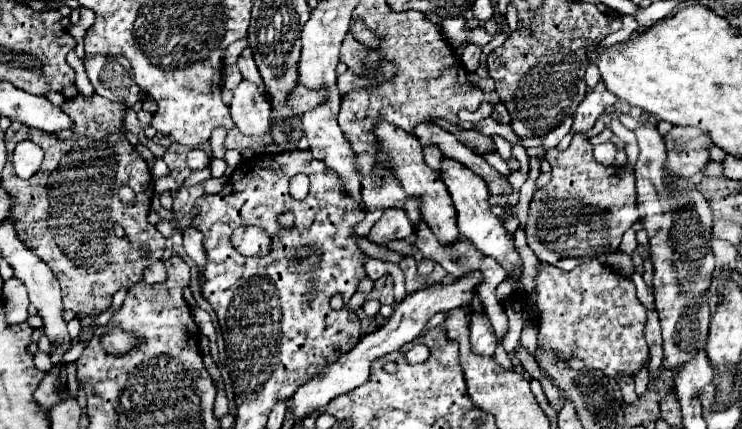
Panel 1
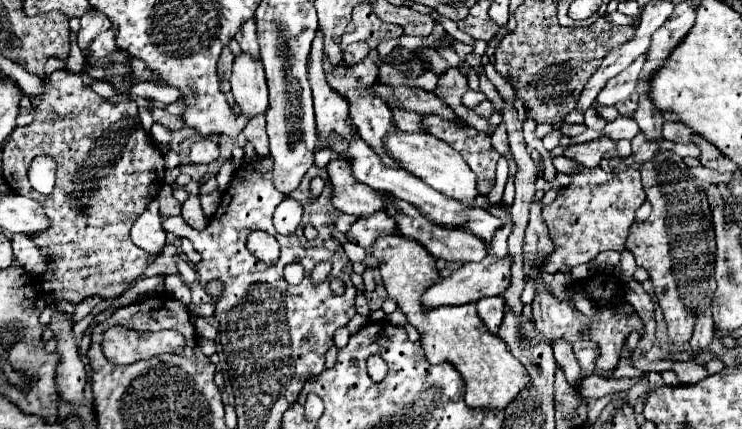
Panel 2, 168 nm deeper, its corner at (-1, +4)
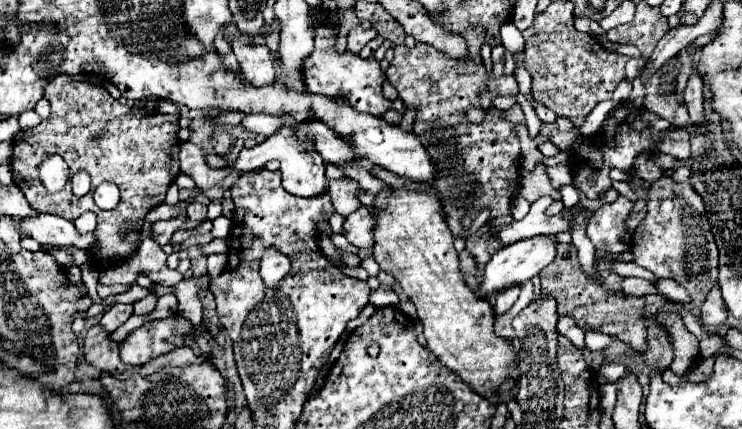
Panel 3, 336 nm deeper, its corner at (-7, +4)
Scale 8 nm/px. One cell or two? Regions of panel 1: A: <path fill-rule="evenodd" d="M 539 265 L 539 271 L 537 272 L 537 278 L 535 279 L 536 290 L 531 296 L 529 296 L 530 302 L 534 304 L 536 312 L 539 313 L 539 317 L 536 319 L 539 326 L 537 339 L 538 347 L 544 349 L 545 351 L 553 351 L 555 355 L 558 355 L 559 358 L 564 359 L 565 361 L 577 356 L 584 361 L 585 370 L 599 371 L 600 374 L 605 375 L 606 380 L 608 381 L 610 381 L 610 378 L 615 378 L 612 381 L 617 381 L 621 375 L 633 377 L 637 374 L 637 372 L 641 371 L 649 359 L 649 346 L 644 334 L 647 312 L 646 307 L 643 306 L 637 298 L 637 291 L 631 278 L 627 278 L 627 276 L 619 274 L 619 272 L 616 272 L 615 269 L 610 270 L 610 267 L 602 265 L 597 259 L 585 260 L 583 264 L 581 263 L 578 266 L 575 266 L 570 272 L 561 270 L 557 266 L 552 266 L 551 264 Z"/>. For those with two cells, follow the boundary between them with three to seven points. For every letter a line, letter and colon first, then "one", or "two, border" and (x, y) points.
A: one

